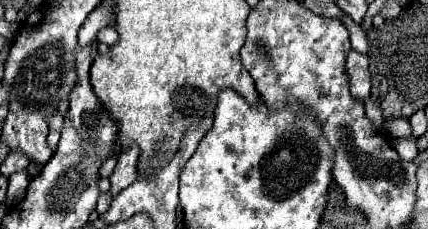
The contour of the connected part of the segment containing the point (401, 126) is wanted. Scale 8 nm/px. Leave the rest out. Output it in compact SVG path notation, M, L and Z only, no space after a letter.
M391 118L384 121L384 129L396 138L408 138L412 135L409 121L405 119Z

